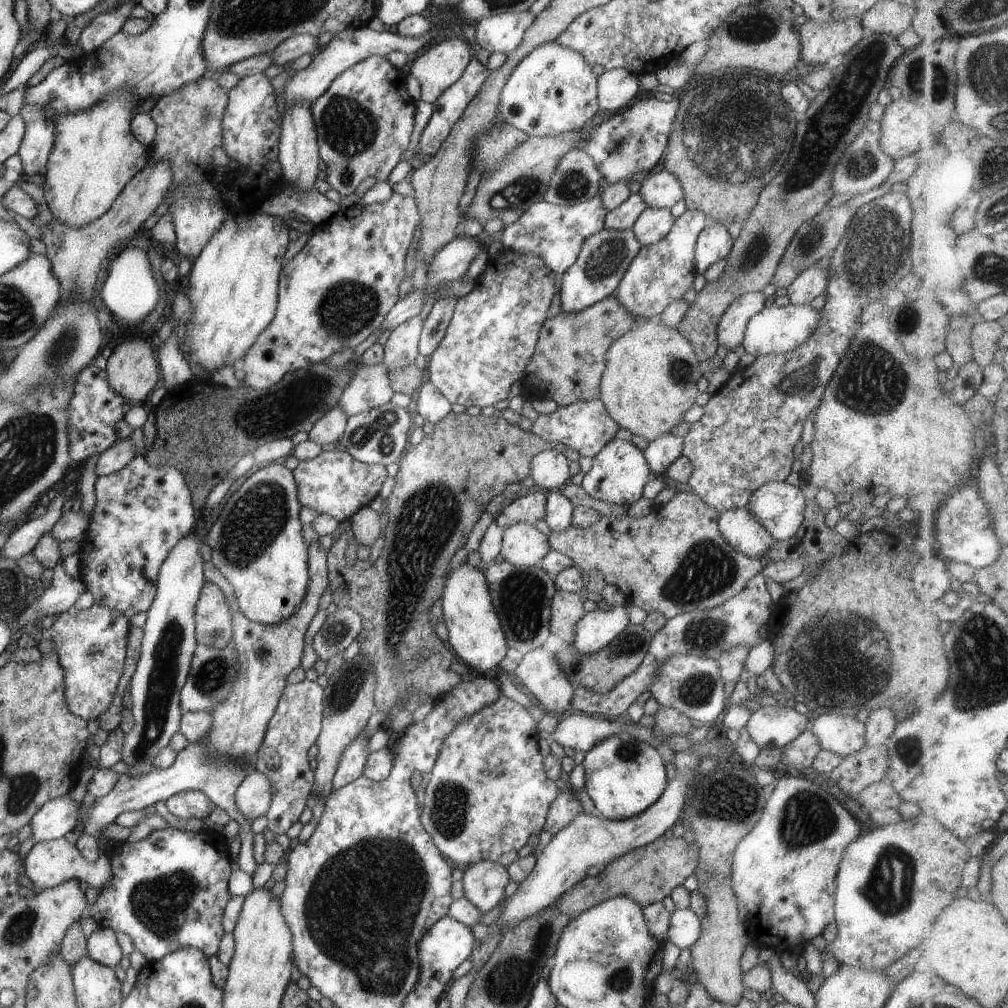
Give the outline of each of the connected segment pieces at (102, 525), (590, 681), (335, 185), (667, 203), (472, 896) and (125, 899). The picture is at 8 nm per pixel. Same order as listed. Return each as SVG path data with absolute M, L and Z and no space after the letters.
M142 456L133 458L125 468L107 476L97 477L93 484L95 504L91 522L78 548L78 578L85 584L93 600L114 609L127 620L137 612L145 612L156 593L156 580L161 564L171 546L192 531L193 506L189 490L179 470L168 466L149 466Z
M627 624L611 642L608 642L601 650L593 654L579 654L573 650L570 645L563 650L555 653L555 662L559 664L563 676L569 682L574 682L577 686L583 686L589 692L605 694L614 684L619 684L625 676L631 674L633 670L641 664L647 648L649 646L652 634L643 627L634 624Z
M369 55L337 74L311 105L319 158L325 164L325 180L341 197L353 193L364 178L385 181L401 160L409 144L415 116L415 101L407 95L405 77L400 69L389 64L385 55Z
M656 168L640 183L637 194L647 207L670 209L675 202L682 200L680 182L663 168Z
M479 861L468 866L461 878L463 896L481 914L495 908L505 897L503 888L509 880L507 869L496 862Z
M173 826L153 830L134 843L120 842L119 852L116 849L108 852L111 878L98 891L95 902L86 904L84 916L91 916L97 927L107 927L114 932L127 934L134 950L143 954L147 962L156 961L183 947L200 950L209 965L213 986L221 989L227 976L227 967L217 960L215 954L224 934L221 915L230 898L227 881L232 870L229 867L227 846L222 833L203 829L197 832L181 831Z

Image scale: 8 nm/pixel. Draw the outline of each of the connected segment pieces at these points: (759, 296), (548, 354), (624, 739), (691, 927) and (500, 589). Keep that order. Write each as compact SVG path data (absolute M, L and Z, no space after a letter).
M761 291L746 292L735 298L721 314L716 326L716 339L719 346L732 351L742 344L745 325L765 306L765 296Z
M613 294L576 313L560 312L541 325L537 342L520 378L520 391L527 400L547 398L558 407L575 400L599 399L599 382L605 370L605 353L611 342L636 325Z
M619 732L593 744L581 762L585 774L584 791L593 802L595 812L607 820L627 820L651 806L666 787L663 760L655 747Z
M688 908L675 909L669 914L667 941L679 949L688 948L698 938L700 918Z
M507 561L489 562L484 574L489 586L491 604L497 614L507 648L513 648L524 655L534 648L541 647L550 633L550 604L553 594L557 592L554 577L537 565L513 566Z

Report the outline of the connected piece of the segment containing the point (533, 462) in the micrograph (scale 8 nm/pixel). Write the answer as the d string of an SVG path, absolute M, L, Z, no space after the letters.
M556 450L538 452L530 460L530 476L534 486L539 486L543 491L549 492L559 489L567 478L567 458Z

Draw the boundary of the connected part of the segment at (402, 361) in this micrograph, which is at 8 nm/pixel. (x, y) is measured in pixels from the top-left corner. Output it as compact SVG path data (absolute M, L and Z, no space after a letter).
M417 314L407 318L389 331L383 344L381 364L390 370L413 363L418 354L418 342L424 320Z

